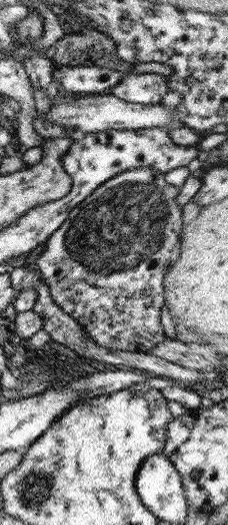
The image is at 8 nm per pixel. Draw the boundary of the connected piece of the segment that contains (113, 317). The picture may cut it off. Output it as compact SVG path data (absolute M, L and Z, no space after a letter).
M129 168L119 172L117 175L111 176L103 183L100 183L82 202L71 208L63 223L60 223L59 227L55 228L55 231L44 241L40 253L35 256L34 262L40 272L38 279L42 280L44 285L47 285L53 304L62 313L75 320L85 331L87 338L91 342L95 342L95 346L109 348L109 350L149 353L159 343L167 340L160 325L160 309L164 304L161 279L163 279L165 271L171 267L171 263L175 263L175 259L179 257L180 240L178 235L184 221L182 220L182 208L175 202L177 193L179 193L179 188L168 184L164 180L164 174L153 168Z

